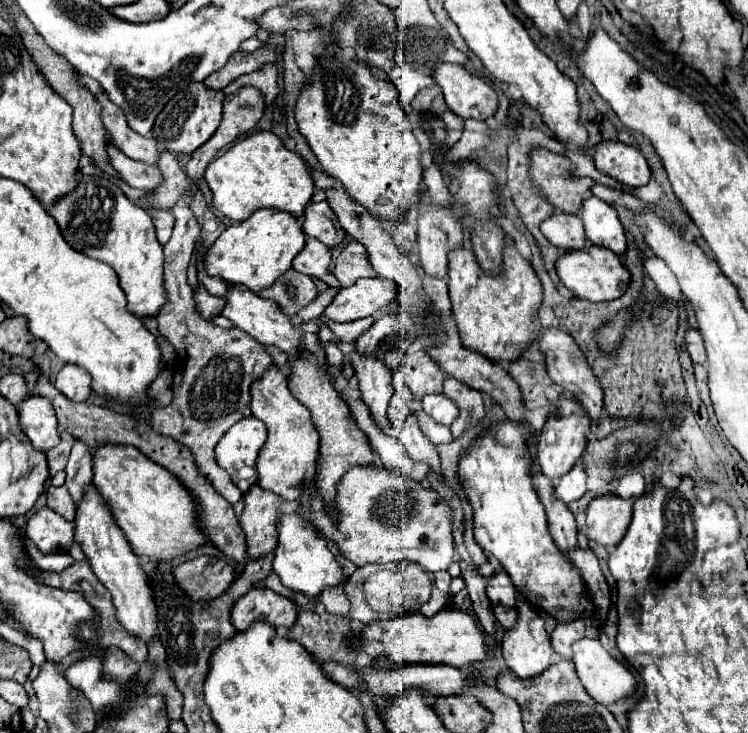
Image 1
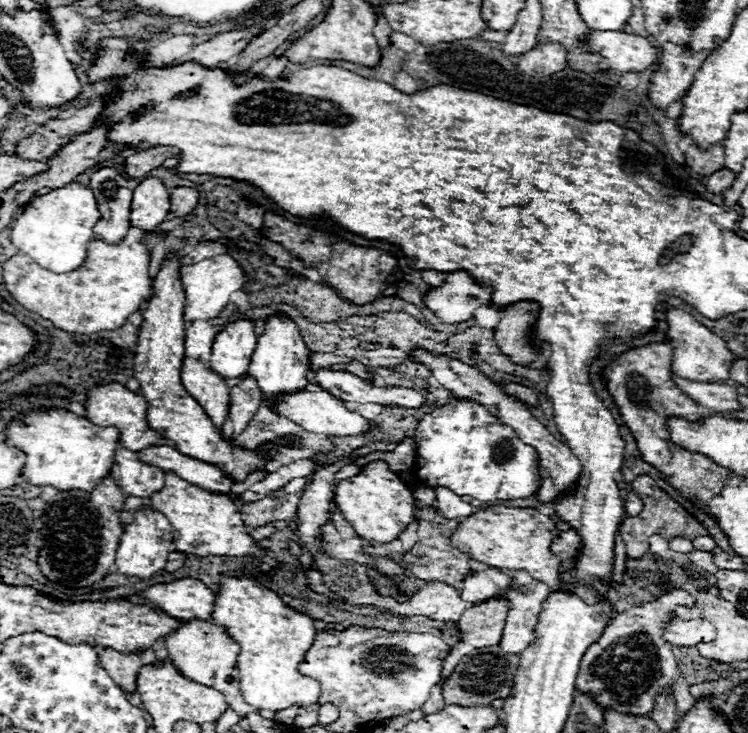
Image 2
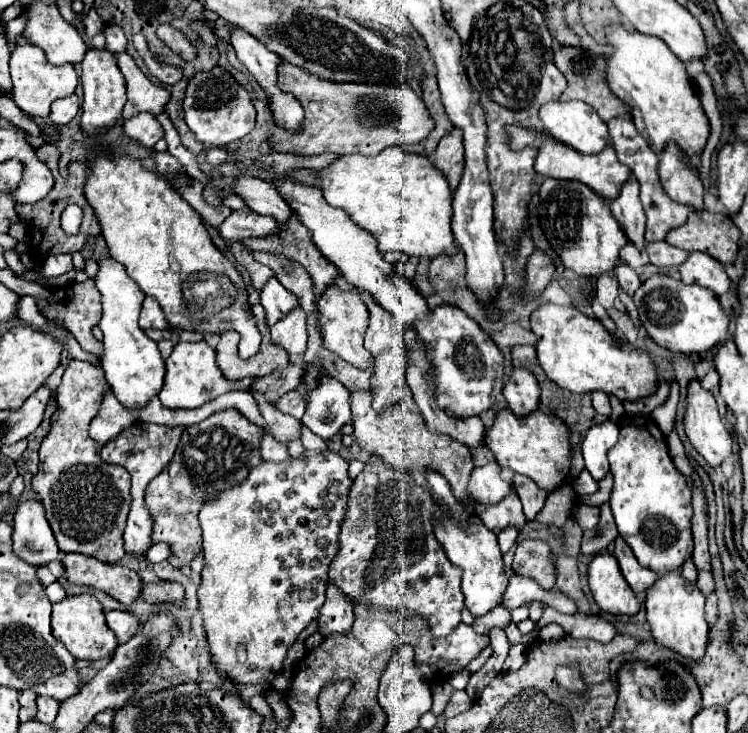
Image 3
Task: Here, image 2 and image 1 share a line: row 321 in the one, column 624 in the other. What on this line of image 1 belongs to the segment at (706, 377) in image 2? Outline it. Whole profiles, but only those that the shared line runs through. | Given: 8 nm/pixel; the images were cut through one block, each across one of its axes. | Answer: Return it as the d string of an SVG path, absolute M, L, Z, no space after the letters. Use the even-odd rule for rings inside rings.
M582 638L582 640L574 642L572 650L574 650L574 666L578 672L578 678L596 702L608 706L608 704L614 704L616 700L624 698L624 696L628 696L634 690L634 686L636 686L634 676L624 668L622 662L618 662L614 656L610 656L598 640Z

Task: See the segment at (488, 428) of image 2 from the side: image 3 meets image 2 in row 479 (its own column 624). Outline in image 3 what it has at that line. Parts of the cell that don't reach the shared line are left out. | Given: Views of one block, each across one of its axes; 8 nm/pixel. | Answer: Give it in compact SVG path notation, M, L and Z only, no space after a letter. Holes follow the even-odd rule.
M626 416L618 426L620 438L614 448L608 450L614 478L610 496L612 514L620 536L634 550L638 562L662 576L678 570L694 550L690 532L690 488L668 454L666 436L650 416Z

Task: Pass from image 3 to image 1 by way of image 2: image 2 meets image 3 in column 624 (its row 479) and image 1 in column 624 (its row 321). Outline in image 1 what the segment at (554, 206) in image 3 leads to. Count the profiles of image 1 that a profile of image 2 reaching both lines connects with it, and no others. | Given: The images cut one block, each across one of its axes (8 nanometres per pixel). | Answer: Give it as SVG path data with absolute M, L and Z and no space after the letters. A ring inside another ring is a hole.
M606 140L598 144L594 152L594 162L602 174L608 174L610 178L630 188L646 186L652 178L650 166L646 164L640 150L622 142Z

